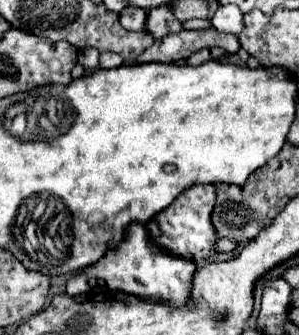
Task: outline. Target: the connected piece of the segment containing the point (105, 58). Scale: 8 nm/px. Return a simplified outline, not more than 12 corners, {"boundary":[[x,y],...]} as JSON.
{"boundary":[[100,54],[100,68],[110,69],[123,64],[120,55]]}

